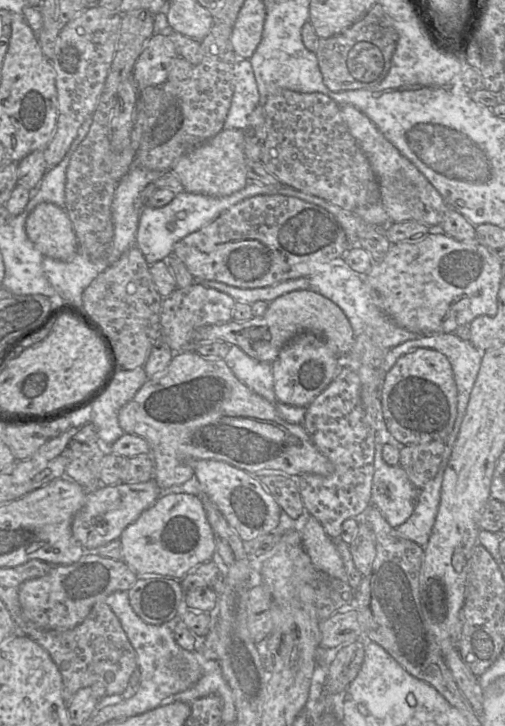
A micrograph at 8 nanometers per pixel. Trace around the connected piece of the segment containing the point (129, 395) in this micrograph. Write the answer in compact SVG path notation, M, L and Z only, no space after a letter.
M143 367L119 369L107 391L91 406L91 422L98 432L98 440L109 447L124 431L118 423L119 410L128 403L148 380Z

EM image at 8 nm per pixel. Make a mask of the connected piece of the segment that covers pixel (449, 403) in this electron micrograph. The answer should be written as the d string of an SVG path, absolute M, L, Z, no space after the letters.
M428 348L401 356L385 373L381 389L383 418L391 441L399 446L446 440L457 417L458 392L447 357Z

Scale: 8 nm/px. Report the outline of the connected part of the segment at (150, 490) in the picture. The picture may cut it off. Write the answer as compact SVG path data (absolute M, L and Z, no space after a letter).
M153 479L141 483L123 482L116 485L102 485L86 490L85 503L74 516L71 529L75 539L87 551L119 539L124 529L136 521L163 493Z

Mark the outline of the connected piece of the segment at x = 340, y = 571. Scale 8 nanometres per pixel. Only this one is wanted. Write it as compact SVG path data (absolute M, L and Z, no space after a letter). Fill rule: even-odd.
M310 515L299 534L301 545L314 567L331 577L347 581L339 552L316 518Z

